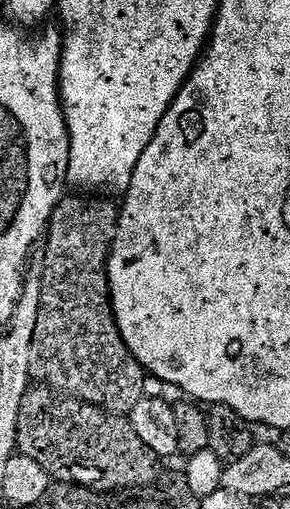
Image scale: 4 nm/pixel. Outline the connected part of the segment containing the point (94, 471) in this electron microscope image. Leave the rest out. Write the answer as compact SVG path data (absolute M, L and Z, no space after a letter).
M32 389L22 401L16 446L19 454L30 457L46 469L49 480L56 483L72 483L75 487L84 482L92 482L101 487L136 486L136 483L154 481L158 476L158 456L148 450L138 435L134 433L132 424L127 418L111 415L102 408L79 401L64 401L56 403L57 396L48 389Z

